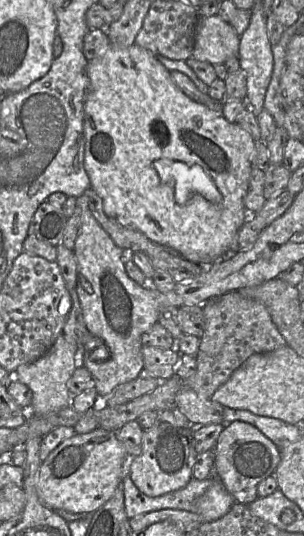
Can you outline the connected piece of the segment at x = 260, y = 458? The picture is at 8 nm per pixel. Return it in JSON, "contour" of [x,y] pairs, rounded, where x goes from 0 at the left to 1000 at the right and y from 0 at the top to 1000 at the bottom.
{"contour":[[[766,785],[734,791],[740,799],[704,836],[707,888],[724,894],[776,938],[819,942],[849,929],[849,903],[901,886],[921,862],[921,841],[849,799],[819,789]]]}

